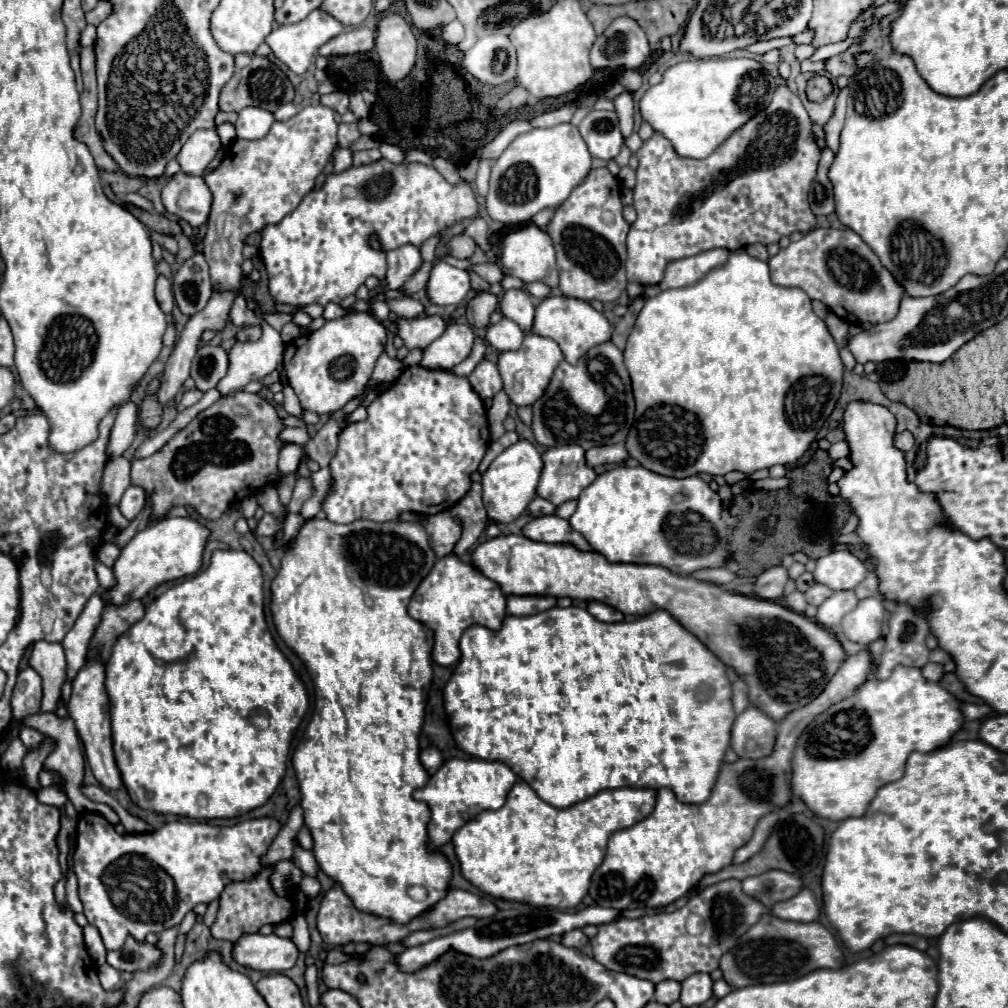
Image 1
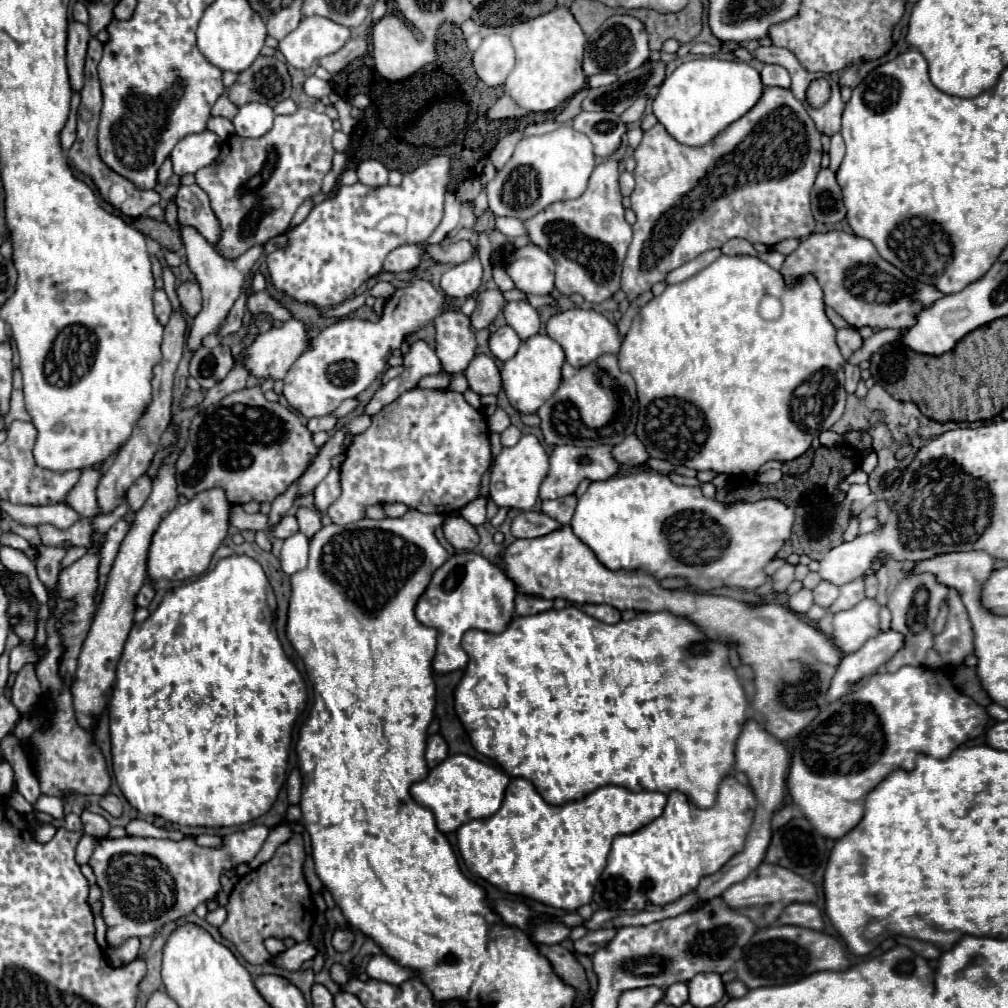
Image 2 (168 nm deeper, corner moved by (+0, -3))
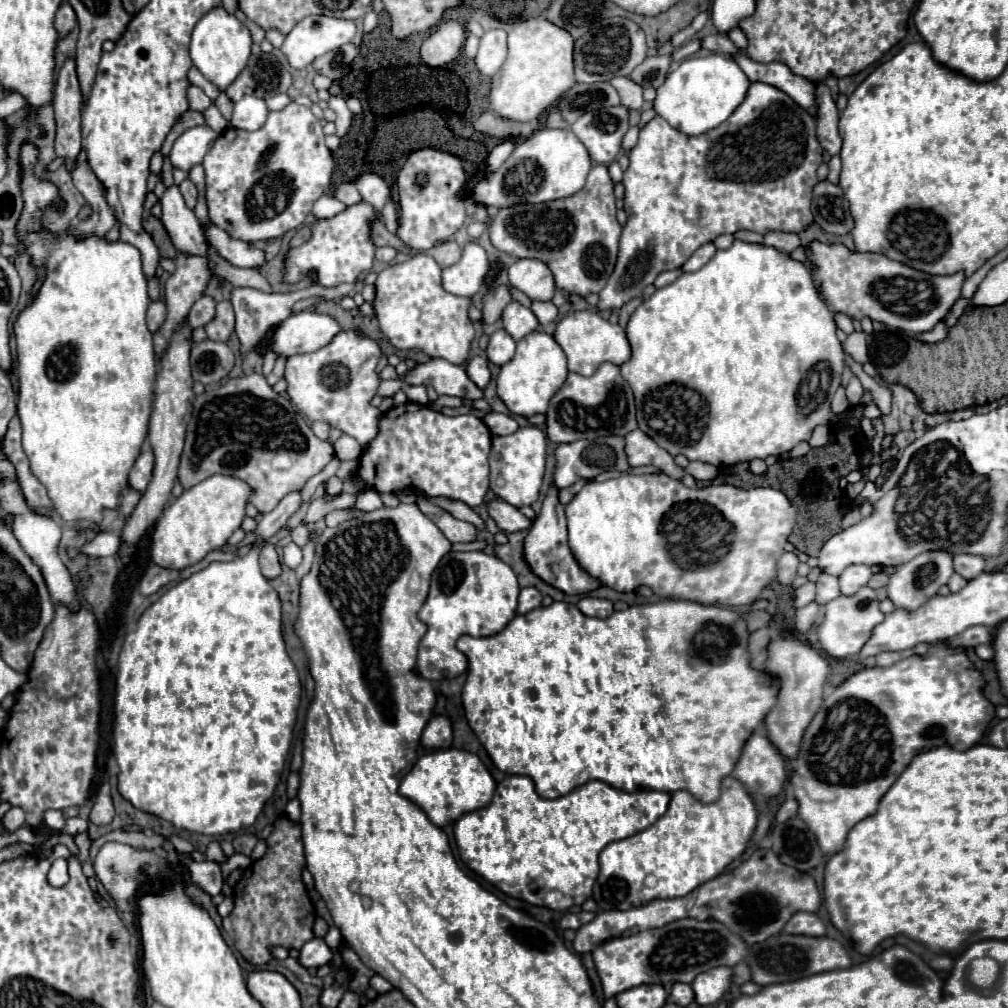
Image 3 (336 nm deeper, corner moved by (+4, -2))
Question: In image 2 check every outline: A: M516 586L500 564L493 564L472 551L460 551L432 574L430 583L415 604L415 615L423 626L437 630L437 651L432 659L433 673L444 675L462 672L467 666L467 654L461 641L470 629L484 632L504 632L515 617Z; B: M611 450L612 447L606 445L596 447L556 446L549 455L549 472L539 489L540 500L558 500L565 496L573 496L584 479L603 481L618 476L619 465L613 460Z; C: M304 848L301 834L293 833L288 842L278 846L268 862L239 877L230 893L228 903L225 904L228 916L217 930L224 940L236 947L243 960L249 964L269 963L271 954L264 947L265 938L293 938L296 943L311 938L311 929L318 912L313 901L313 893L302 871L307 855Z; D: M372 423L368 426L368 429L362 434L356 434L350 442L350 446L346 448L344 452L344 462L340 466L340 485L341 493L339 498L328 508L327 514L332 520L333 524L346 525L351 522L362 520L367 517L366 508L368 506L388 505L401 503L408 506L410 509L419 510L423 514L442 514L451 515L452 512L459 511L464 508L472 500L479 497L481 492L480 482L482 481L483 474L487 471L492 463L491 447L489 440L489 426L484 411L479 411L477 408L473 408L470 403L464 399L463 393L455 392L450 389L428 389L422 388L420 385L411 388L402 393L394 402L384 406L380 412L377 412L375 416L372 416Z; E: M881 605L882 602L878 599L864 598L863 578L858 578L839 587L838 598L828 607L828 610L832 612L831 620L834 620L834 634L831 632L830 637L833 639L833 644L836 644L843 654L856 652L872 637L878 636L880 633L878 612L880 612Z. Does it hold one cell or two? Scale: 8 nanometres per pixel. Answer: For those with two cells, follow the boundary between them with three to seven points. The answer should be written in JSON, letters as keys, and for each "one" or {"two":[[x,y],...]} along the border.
{"A":"one","B":"one","C":"one","D":"one","E":{"two":[[864,599],[847,609],[838,611],[832,616]]}}

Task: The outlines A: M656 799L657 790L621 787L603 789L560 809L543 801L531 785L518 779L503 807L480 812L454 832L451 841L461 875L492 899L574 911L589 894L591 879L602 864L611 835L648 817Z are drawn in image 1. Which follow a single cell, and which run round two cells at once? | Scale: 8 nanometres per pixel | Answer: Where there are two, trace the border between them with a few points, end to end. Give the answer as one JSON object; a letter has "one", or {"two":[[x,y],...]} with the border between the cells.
{"A":"one"}

